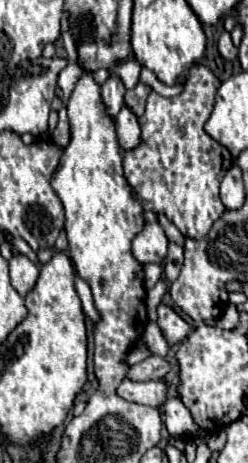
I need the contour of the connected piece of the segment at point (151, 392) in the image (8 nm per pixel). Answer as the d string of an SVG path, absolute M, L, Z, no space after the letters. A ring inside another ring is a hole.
M163 379L157 381L123 381L117 389L117 393L133 403L141 403L141 405L151 405L151 407L163 407L165 399L167 399L167 391L169 385Z

